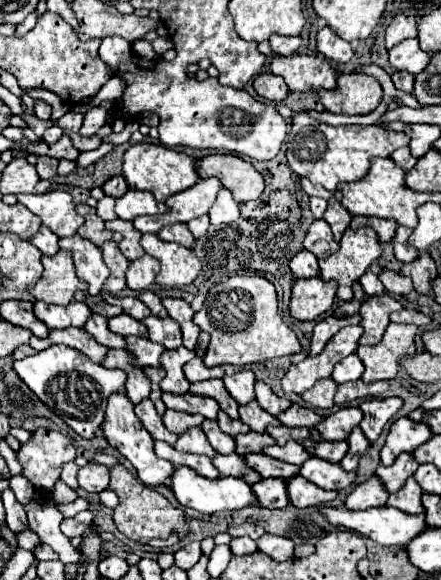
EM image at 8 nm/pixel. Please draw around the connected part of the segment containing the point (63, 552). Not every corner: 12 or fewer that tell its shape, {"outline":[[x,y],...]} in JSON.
{"outline":[[38,501],[24,505],[28,527],[64,563],[80,553],[60,531],[64,515]]}

